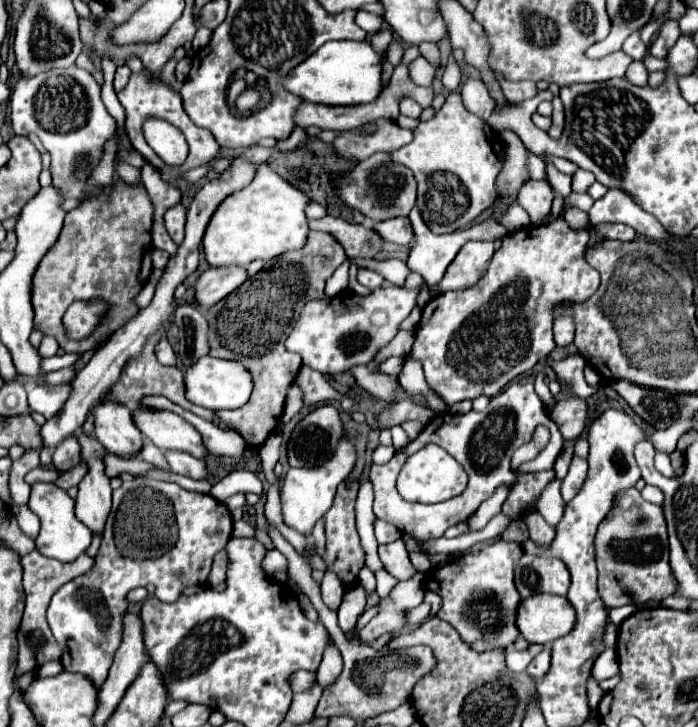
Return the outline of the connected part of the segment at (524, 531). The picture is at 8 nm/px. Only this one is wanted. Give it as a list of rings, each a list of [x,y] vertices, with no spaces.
[[[515,520],[515,522],[511,522],[501,535],[501,539],[503,540],[515,540],[515,542],[521,542],[521,544],[523,544],[528,537],[528,529],[523,520]]]

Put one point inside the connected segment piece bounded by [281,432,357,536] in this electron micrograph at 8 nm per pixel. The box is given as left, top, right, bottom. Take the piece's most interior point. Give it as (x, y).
(307, 493)

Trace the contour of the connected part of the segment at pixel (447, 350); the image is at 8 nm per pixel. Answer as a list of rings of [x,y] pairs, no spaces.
[[[555,218],[545,226],[521,228],[503,238],[501,248],[495,252],[487,274],[481,282],[467,290],[441,292],[423,308],[423,318],[415,332],[411,356],[421,362],[427,384],[451,406],[461,400],[477,396],[499,394],[515,376],[531,370],[553,348],[553,306],[563,300],[585,302],[599,288],[599,272],[585,262],[589,234],[575,232],[565,220]]]

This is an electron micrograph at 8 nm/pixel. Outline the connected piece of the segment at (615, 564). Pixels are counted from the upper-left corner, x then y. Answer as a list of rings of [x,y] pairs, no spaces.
[[[635,488],[615,494],[615,506],[607,518],[599,524],[597,538],[597,570],[599,570],[599,594],[605,606],[645,604],[647,600],[665,600],[677,590],[677,580],[669,566],[669,542],[667,526],[661,506],[655,506],[641,498]]]

